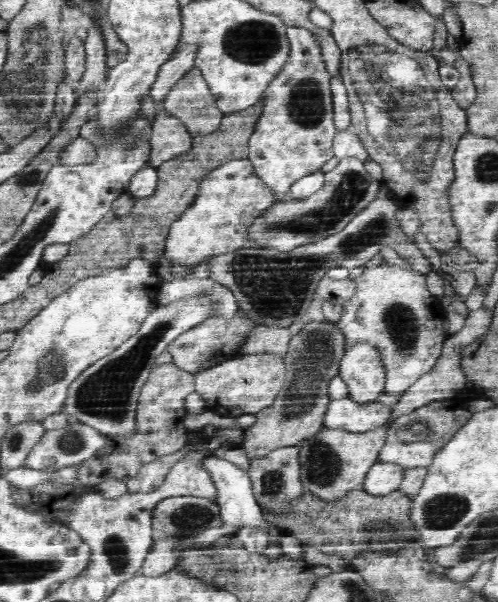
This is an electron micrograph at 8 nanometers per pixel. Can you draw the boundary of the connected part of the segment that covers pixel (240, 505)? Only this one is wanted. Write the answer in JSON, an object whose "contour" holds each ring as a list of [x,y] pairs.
{"contour":[[[209,455],[205,460],[203,460],[203,467],[205,470],[211,473],[211,479],[215,483],[215,490],[218,491],[218,498],[215,498],[215,502],[219,505],[219,510],[221,512],[221,518],[223,519],[223,526],[217,529],[207,529],[203,532],[199,532],[197,536],[186,537],[186,540],[190,540],[192,544],[197,544],[201,546],[213,545],[213,542],[219,540],[221,536],[235,535],[236,532],[242,527],[261,527],[263,531],[267,531],[269,535],[269,543],[277,542],[280,544],[280,534],[281,530],[271,524],[264,516],[260,509],[259,504],[255,500],[255,495],[253,495],[253,489],[251,488],[251,479],[249,479],[248,471],[241,469],[229,461],[221,460],[217,456]]]}

